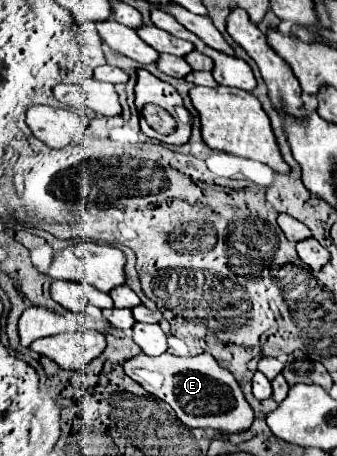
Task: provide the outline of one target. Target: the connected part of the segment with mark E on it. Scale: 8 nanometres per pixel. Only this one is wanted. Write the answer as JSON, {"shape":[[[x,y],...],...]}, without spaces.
{"shape":[[[138,354],[124,362],[124,372],[144,386],[146,392],[170,404],[176,416],[188,428],[214,428],[220,432],[240,432],[250,428],[254,420],[254,412],[250,404],[244,400],[240,386],[236,384],[234,376],[218,366],[218,362],[210,354],[198,356],[174,356],[174,354],[160,354],[160,356],[146,356]]]}

